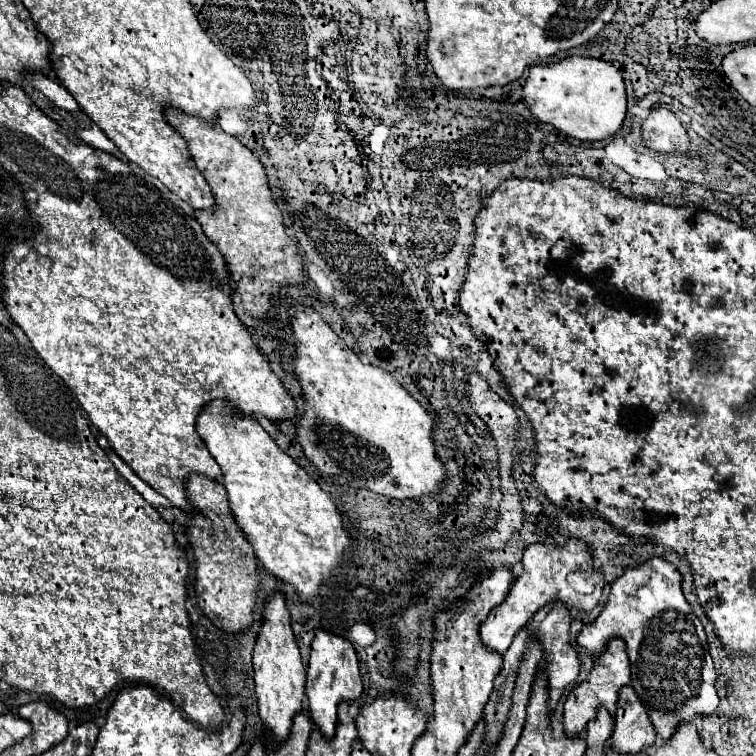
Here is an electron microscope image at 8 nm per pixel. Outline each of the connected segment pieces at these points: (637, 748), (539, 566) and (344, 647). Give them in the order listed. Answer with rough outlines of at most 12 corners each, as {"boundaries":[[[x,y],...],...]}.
{"boundaries":[[[630,685],[622,687],[608,749],[640,753],[656,731]],[[582,541],[530,545],[480,625],[498,655],[548,603],[592,611],[602,573]],[[328,631],[312,641],[306,697],[326,739],[338,705],[362,693],[352,643]]]}

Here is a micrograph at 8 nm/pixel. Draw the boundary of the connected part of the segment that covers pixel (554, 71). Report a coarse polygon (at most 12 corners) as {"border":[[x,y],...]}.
{"border":[[570,55],[532,67],[536,119],[580,141],[626,117],[620,71]]}

